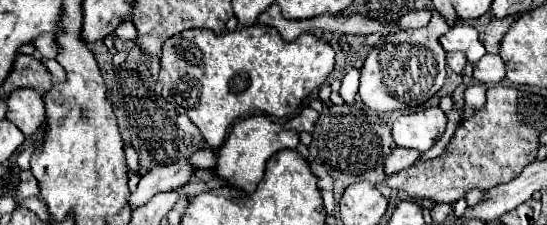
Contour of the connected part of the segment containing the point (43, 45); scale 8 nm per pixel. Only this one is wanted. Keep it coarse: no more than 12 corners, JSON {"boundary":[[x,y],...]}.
{"boundary":[[52,33],[38,35],[32,45],[42,57],[54,59],[58,49],[54,47]]}

